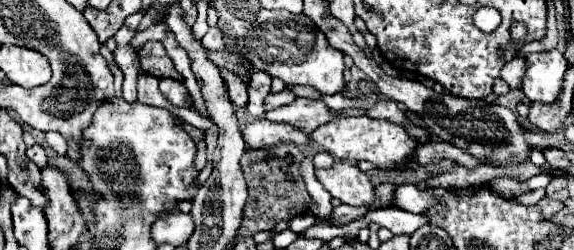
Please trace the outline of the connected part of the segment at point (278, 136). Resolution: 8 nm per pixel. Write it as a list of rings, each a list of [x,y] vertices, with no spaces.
[[[267,118],[255,120],[253,124],[245,126],[241,130],[245,142],[251,148],[261,148],[261,146],[275,146],[281,142],[291,142],[291,144],[309,144],[311,134],[305,134],[297,130],[297,126],[289,126],[285,122],[269,122]]]

